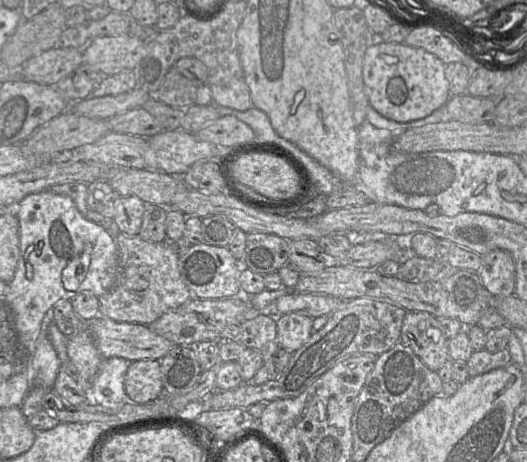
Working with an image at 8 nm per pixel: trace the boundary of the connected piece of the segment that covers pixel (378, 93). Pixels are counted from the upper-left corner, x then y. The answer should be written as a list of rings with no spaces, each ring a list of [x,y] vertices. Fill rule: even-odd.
[[[377,38],[366,50],[364,57],[363,80],[369,104],[382,116],[396,122],[406,123],[423,119],[442,108],[452,96],[445,76],[445,67],[445,63],[423,48],[405,43],[388,43]]]

